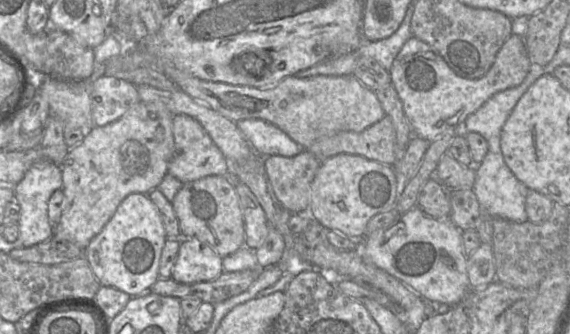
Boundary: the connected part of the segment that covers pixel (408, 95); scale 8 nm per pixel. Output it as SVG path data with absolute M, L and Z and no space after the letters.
M511 34L496 54L488 72L477 79L466 79L456 74L435 48L412 36L395 57L389 74L413 136L432 142L445 130L458 129L458 133L462 132L466 118L490 97L520 85L530 65L524 39Z

